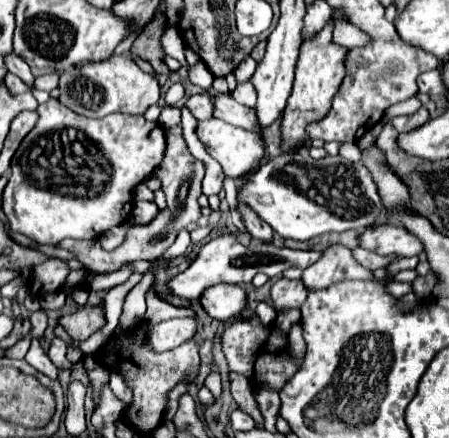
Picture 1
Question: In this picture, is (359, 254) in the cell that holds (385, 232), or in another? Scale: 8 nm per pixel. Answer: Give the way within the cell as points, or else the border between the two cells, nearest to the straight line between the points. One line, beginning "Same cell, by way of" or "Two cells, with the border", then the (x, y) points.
Two cells, with the border (359, 246), (362, 249), (374, 251), (374, 253), (378, 253), (378, 255), (381, 256), (395, 256)

